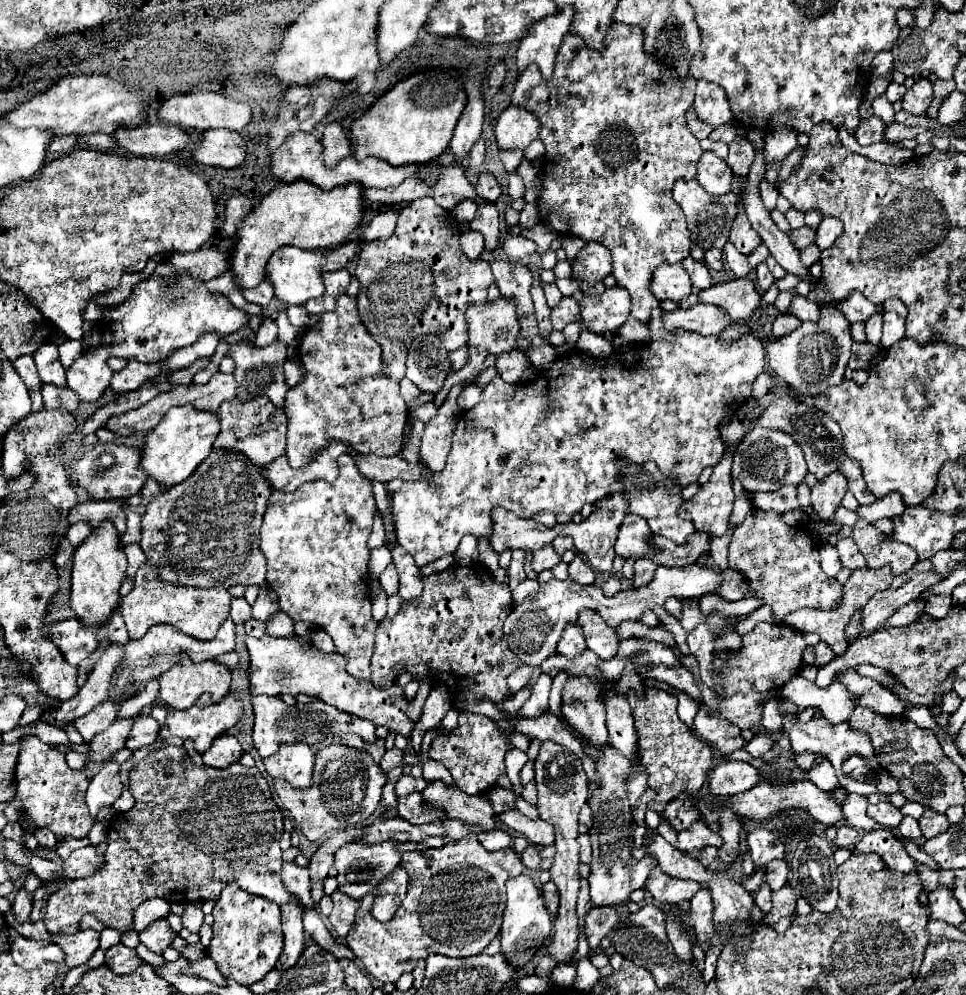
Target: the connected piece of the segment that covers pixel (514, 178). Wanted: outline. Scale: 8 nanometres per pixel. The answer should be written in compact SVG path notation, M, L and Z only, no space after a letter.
M511 173L509 175L508 192L512 200L524 198L525 186L519 174Z

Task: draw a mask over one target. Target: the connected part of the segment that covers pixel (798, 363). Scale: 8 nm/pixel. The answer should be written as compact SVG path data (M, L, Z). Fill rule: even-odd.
M821 304L819 322L803 322L795 332L777 340L767 340L765 350L769 368L779 378L805 396L813 396L843 380L843 370L851 356L851 344L853 340L849 334L849 322L843 320L843 314L835 306Z

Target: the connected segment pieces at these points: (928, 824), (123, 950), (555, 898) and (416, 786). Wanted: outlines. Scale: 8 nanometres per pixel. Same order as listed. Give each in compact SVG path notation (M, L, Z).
M927 808L923 812L923 816L919 818L919 824L921 824L921 830L923 830L923 836L929 840L929 838L935 838L937 834L941 832L947 832L949 828L949 822L947 822L947 816L945 814L939 814L939 812L931 812L931 808Z
M121 942L111 946L105 954L105 964L111 966L113 972L119 972L119 974L127 974L127 972L133 972L135 966L143 964L143 960L135 954L133 948L127 948L123 946Z
M547 882L543 884L543 900L545 900L545 906L551 914L557 914L557 906L559 906L559 892L555 888L553 882Z
M405 774L395 784L395 794L397 796L403 796L403 794L411 794L411 792L421 792L423 788L425 788L425 780L423 778L413 778L413 776Z

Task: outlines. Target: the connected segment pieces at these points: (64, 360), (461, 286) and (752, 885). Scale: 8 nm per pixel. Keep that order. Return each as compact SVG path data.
M67 340L67 342L59 348L59 354L61 354L61 364L63 368L69 368L69 366L83 354L83 350L81 350L81 344L79 344L77 340Z
M431 196L419 198L411 202L407 208L401 210L397 228L393 236L385 240L371 240L361 242L361 252L355 268L355 278L359 280L359 316L365 322L369 334L379 342L383 348L383 376L389 380L403 380L405 378L405 358L409 352L409 334L435 334L445 344L445 348L457 350L467 346L467 308L471 304L485 304L487 290L495 282L491 276L491 268L483 260L469 260L463 256L459 246L461 230L457 228L459 222L455 216L433 202Z
M759 868L749 880L743 880L743 886L747 888L747 892L755 892L757 888L761 888L763 880L765 880L765 872L763 872L763 868Z

